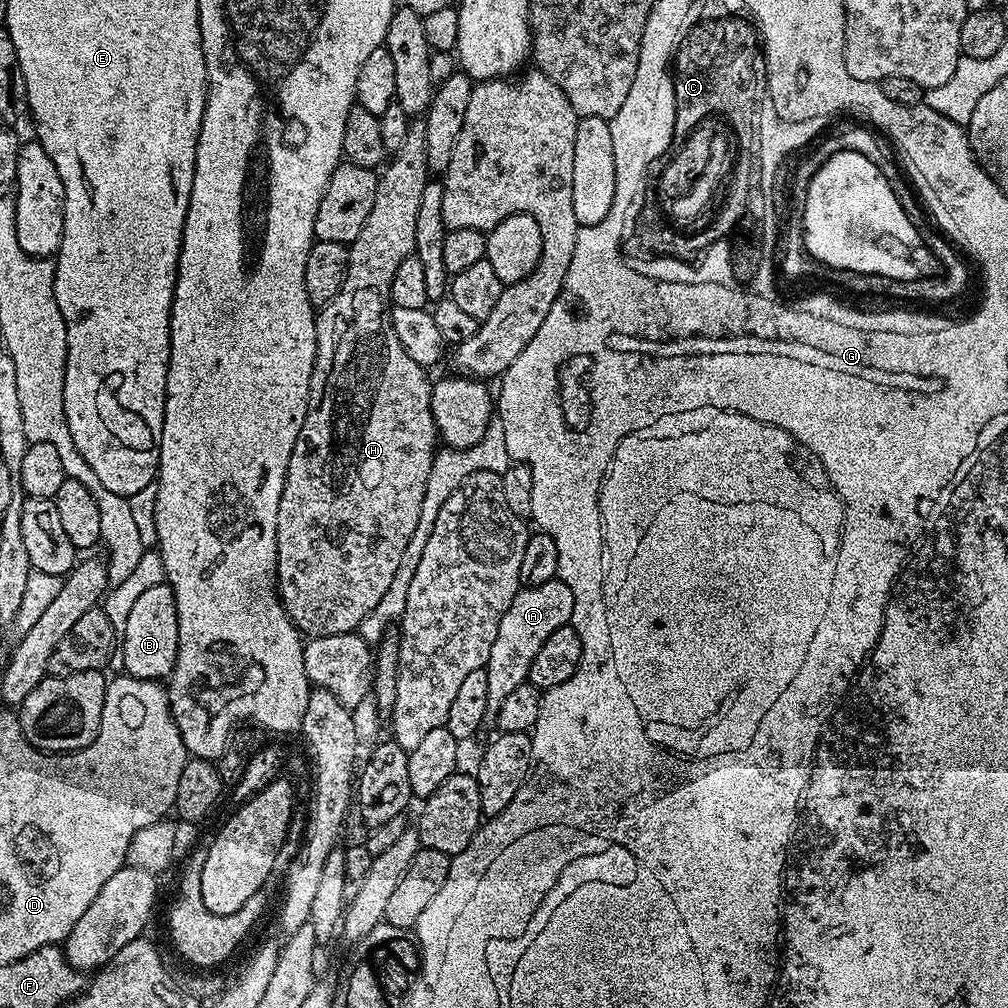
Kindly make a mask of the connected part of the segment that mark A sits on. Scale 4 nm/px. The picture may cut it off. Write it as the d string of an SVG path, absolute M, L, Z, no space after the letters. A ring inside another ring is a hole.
M559 578L542 582L542 586L521 587L514 602L510 602L510 610L506 610L502 622L498 622L498 638L494 638L494 647L490 650L486 674L489 713L495 714L501 702L527 681L530 662L534 662L542 642L546 642L554 630L572 624L575 614L576 592Z

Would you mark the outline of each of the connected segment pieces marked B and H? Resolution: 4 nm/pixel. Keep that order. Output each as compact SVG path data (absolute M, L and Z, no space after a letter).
M167 582L151 587L135 600L127 619L122 647L123 671L127 675L157 682L171 676L178 658L178 606L174 602L174 590Z
M416 118L408 125L406 142L402 142L402 147L397 152L391 153L390 159L376 177L374 206L370 210L370 215L366 217L358 238L348 249L348 273L342 282L342 290L325 308L319 309L316 317L316 361L310 382L308 409L306 418L302 422L302 430L298 430L298 438L290 454L282 498L278 502L276 531L276 591L279 592L280 603L283 604L294 627L308 638L346 634L359 629L362 618L366 618L366 614L370 614L370 610L374 610L374 606L382 602L382 594L390 590L390 581L398 571L398 566L402 562L402 553L410 543L410 537L414 535L414 530L418 526L418 517L422 515L422 497L426 494L426 478L430 478L430 466L438 451L438 433L432 413L433 381L428 380L427 374L424 373L425 365L417 357L406 354L406 350L402 350L402 342L398 342L398 334L394 334L392 325L394 305L390 294L390 282L394 282L394 270L398 270L402 258L415 253L414 229L418 223L418 206L422 203L422 190L426 190L429 179L430 173L426 162L426 126L423 119Z

